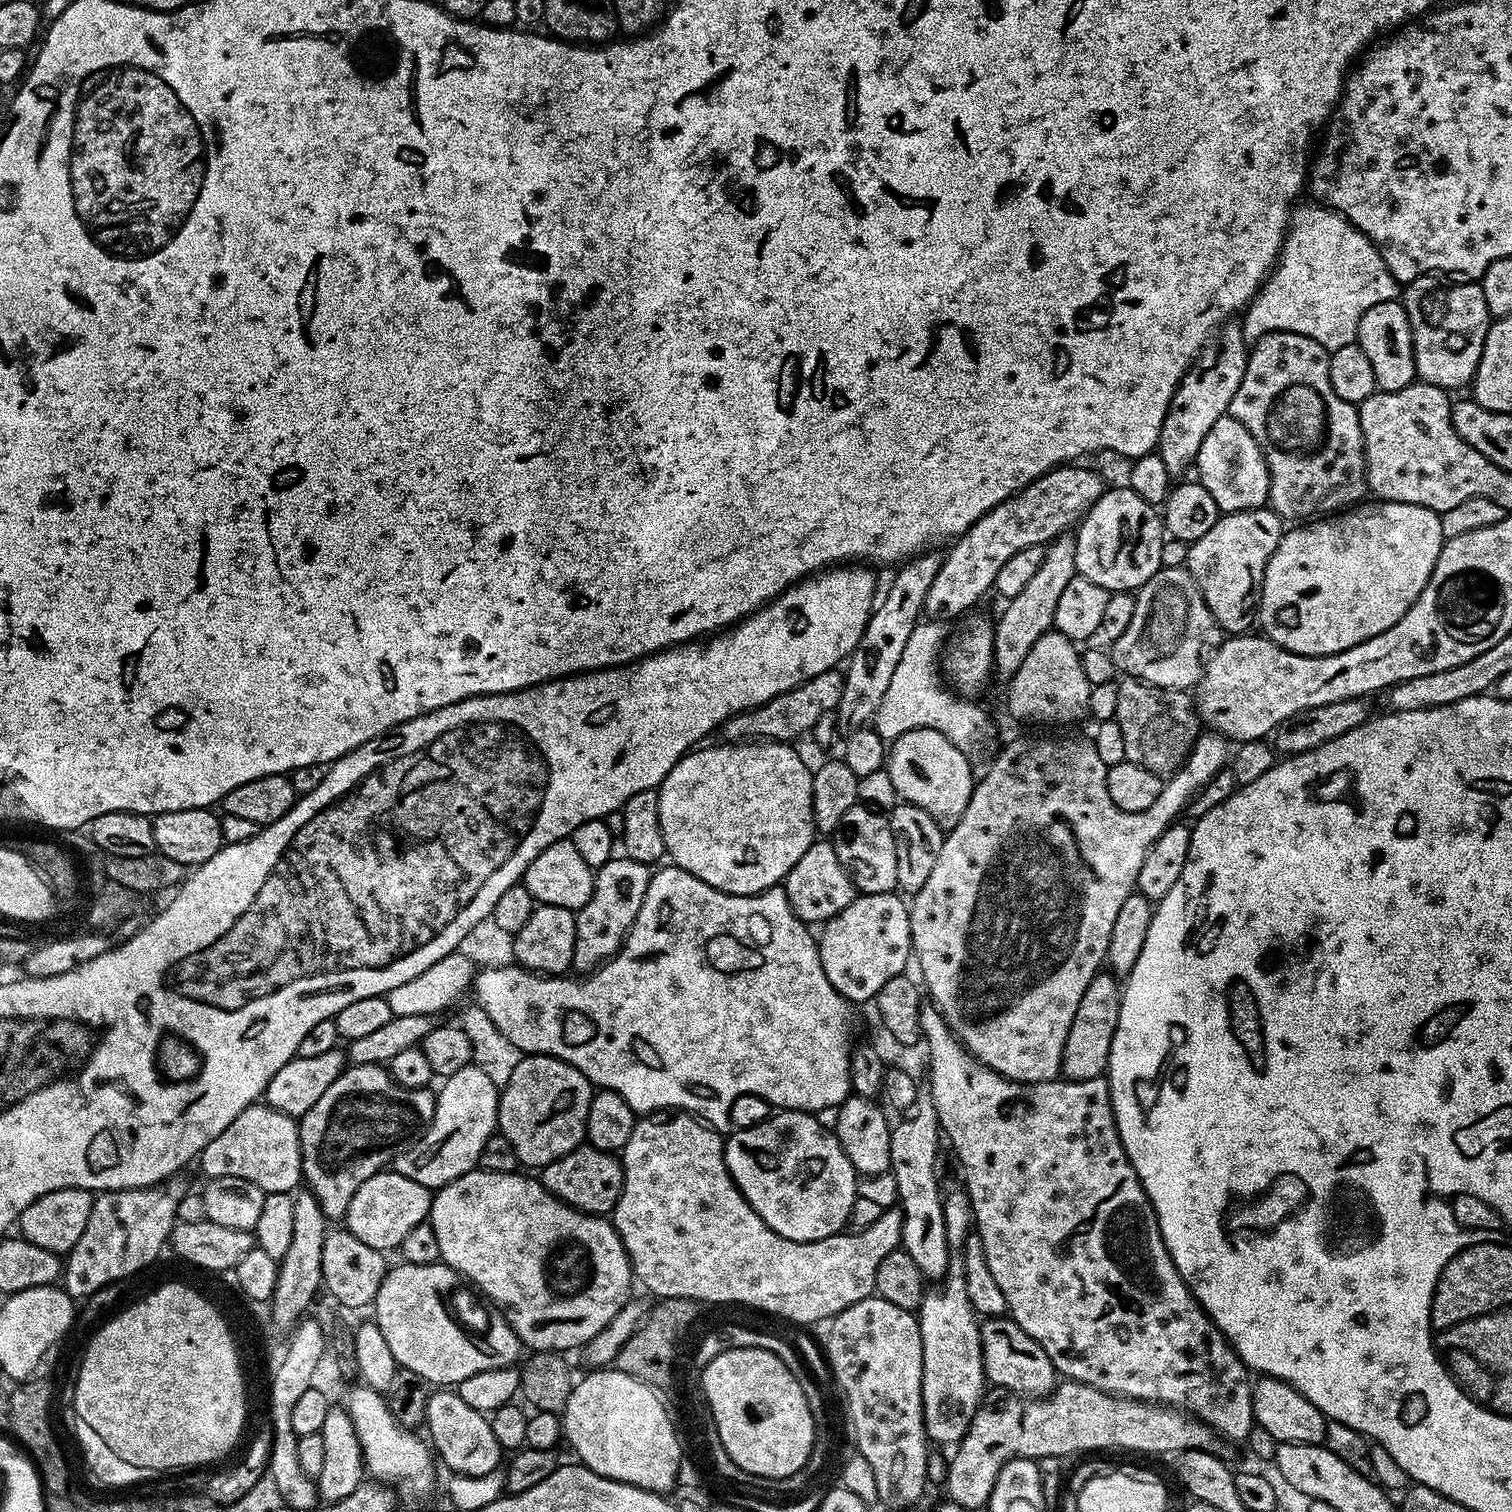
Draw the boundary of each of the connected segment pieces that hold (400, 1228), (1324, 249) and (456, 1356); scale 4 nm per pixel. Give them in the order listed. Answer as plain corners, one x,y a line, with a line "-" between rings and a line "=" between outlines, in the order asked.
385,1170
374,1174
374,1178
366,1178
362,1186
358,1186
358,1194
350,1198
350,1206
346,1217
347,1231
358,1238
358,1242
366,1242
366,1246
374,1246
374,1250
388,1254
390,1250
399,1249
402,1238
414,1230
414,1226
425,1223
432,1210
433,1193
426,1186
412,1182
410,1178
393,1170
=
1323,206
1312,207
1316,208
1297,207
1293,211
1276,267
1268,273
1267,280
1243,313
1244,338
1249,342
1261,340
1271,332
1293,332
1314,338
1314,342
1323,348
1335,350
1356,343
1358,322
1362,322
1362,314
1366,314
1370,306
1397,299
1398,285
1394,274
1390,274
1374,242
1370,242
1370,238
1366,238
1366,234
1355,228
1341,212
=
403,1262
397,1264
397,1268
396,1265
389,1267
382,1278
382,1286
378,1286
374,1301
374,1323
378,1330
382,1330
382,1338
386,1338
386,1346
390,1346
390,1354
394,1354
400,1368
413,1371
432,1386
458,1386
466,1378
480,1374
482,1370
511,1368
517,1363
515,1360
522,1353
520,1339
514,1334
506,1318
491,1303
481,1299
465,1283
460,1273
443,1262
430,1266
414,1266

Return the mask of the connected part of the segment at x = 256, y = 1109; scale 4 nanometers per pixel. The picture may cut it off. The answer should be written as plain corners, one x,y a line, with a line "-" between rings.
267,1103
251,1104
214,1142
205,1146
198,1157
198,1165
208,1180
218,1178
246,1178
265,1194
292,1192
302,1184
304,1171
300,1157
300,1125
293,1117
269,1108

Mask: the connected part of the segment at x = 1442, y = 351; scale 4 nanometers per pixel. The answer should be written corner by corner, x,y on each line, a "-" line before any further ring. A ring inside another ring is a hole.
1435,275
1420,276
1402,292
1402,303
1412,327
1416,375
1423,383
1445,390
1471,385
1482,358
1490,317
1486,298
1476,282
1443,284

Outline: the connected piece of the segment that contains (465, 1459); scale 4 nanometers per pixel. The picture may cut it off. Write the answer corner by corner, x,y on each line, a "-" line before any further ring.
433,1391
425,1406
423,1423
428,1426
426,1436
439,1463
444,1463
449,1468
449,1473
458,1476
481,1476
495,1472
501,1467
502,1449
498,1438
494,1438
491,1419
485,1413
474,1410
474,1406
466,1406
459,1391

